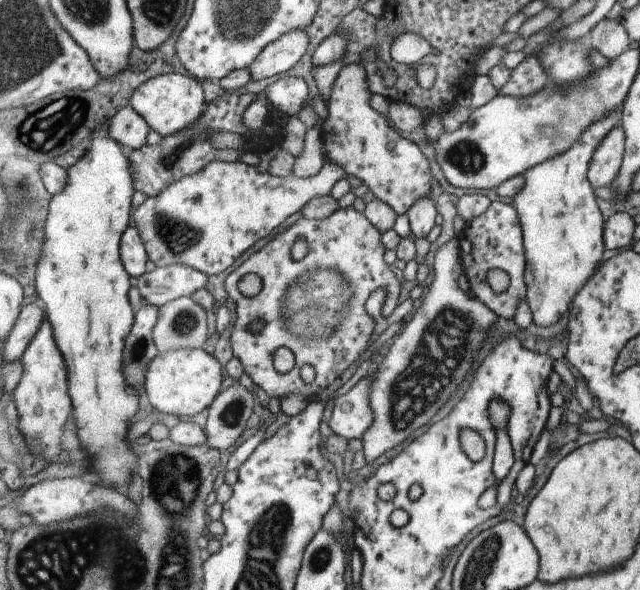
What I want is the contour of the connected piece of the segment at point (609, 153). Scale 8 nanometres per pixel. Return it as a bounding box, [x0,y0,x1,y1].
[586,124,624,188]

